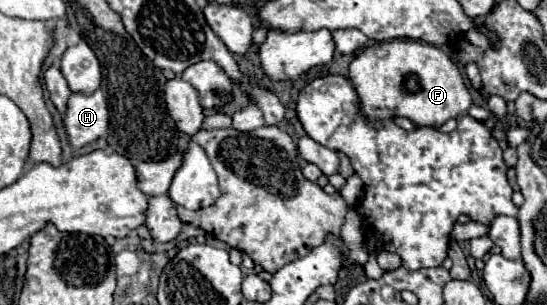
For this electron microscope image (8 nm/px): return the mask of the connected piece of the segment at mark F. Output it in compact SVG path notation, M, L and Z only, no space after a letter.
M391 40L363 48L349 64L349 80L355 86L363 116L379 128L395 116L409 118L415 126L441 126L449 118L467 114L471 94L457 64L441 48L415 42Z

